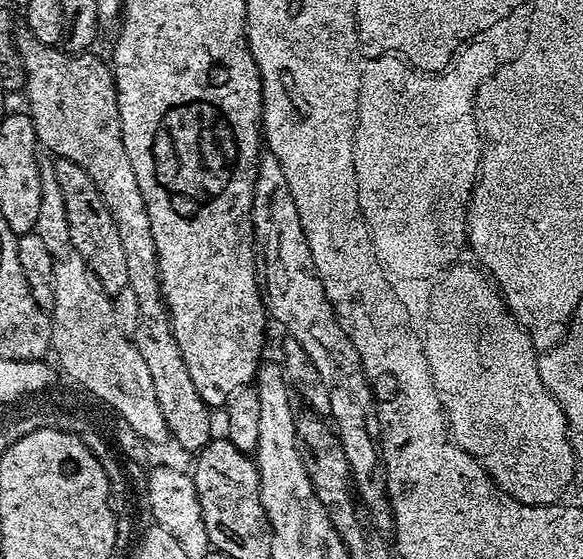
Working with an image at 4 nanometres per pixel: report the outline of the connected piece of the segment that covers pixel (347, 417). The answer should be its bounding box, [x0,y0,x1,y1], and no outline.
[254,153,394,537]

